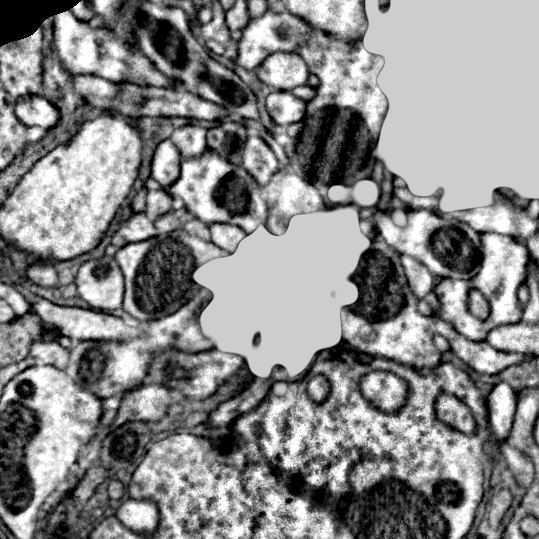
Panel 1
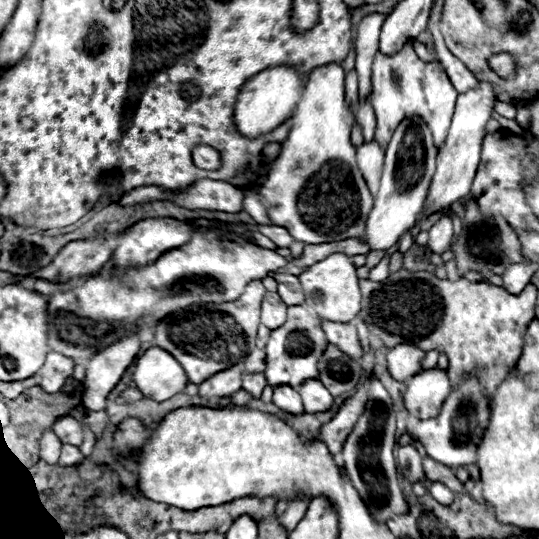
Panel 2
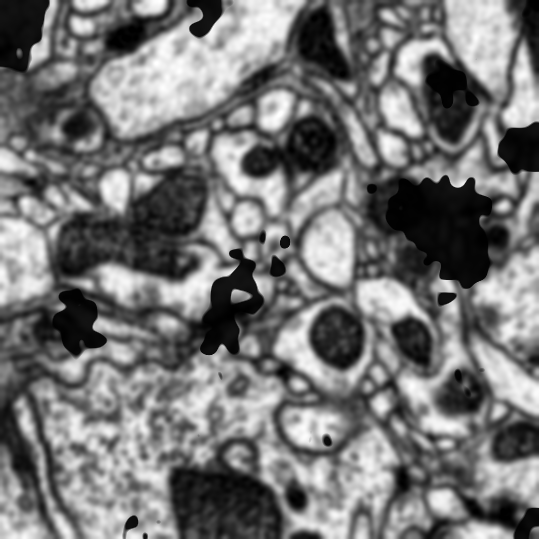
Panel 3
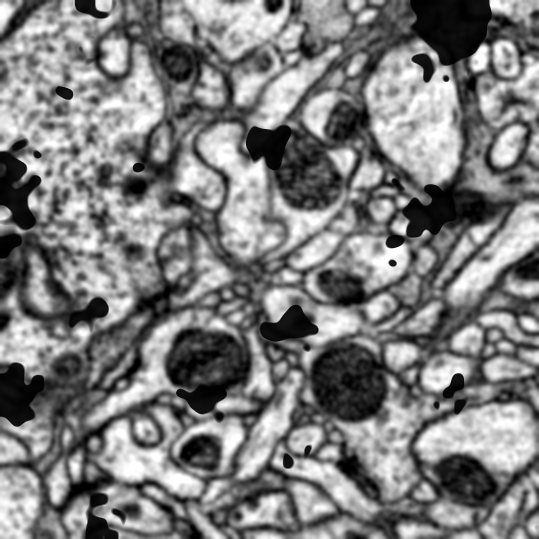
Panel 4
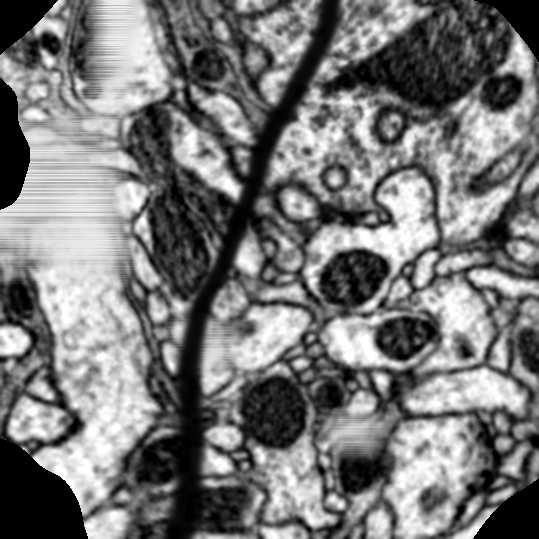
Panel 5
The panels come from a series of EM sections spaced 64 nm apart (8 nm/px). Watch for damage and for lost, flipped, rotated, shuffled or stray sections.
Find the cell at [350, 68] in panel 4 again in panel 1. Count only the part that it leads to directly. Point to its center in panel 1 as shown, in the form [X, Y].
[44, 274]

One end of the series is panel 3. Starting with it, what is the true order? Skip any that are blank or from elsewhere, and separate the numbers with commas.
3, 5, 2, 1, 4

